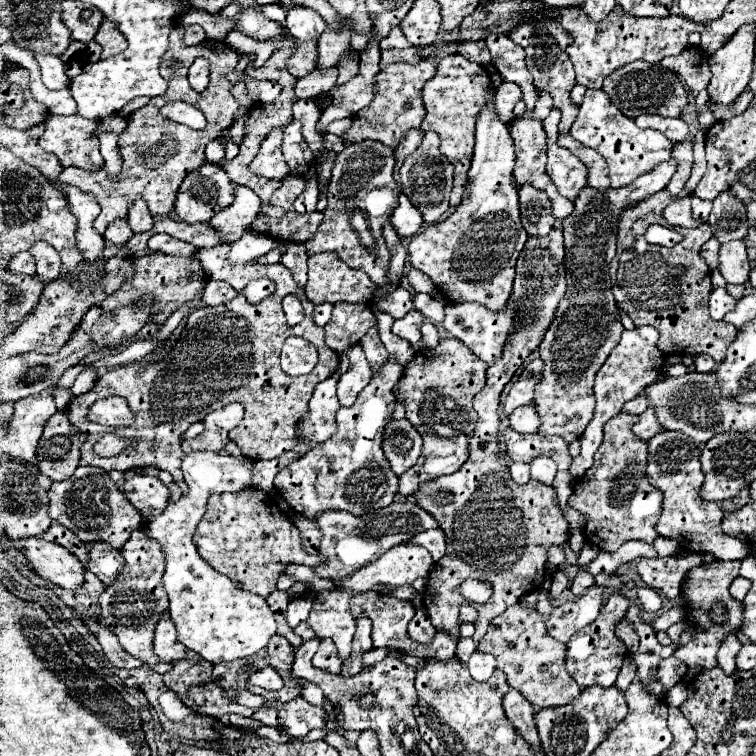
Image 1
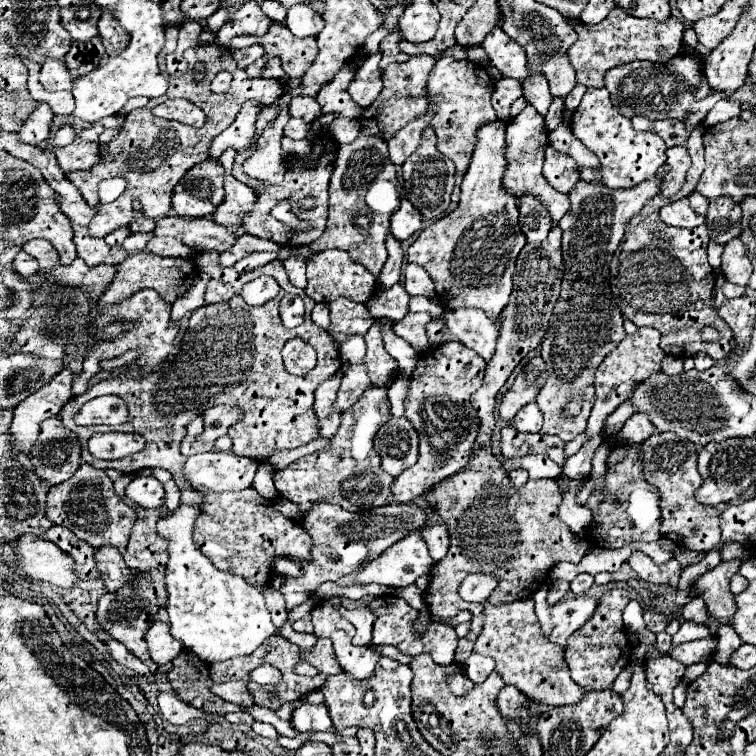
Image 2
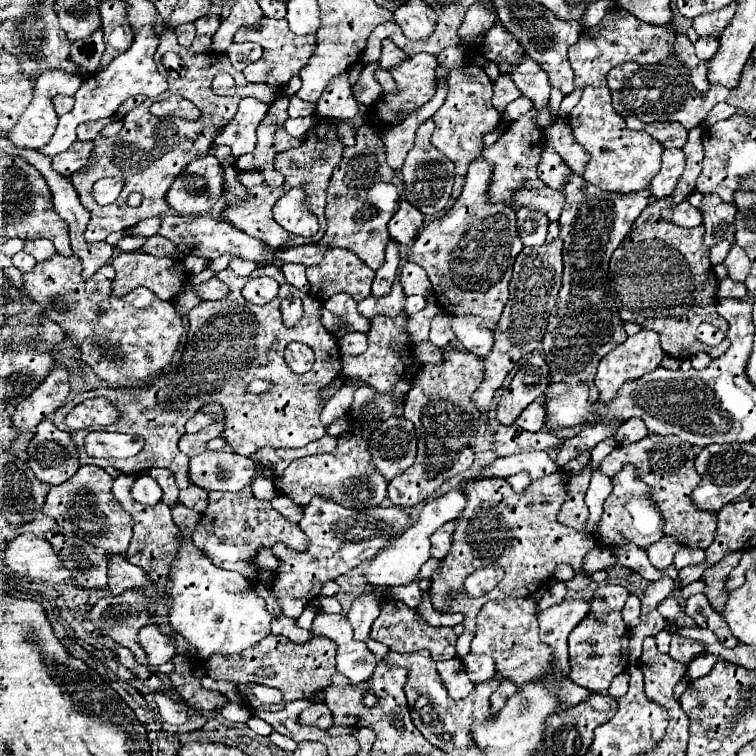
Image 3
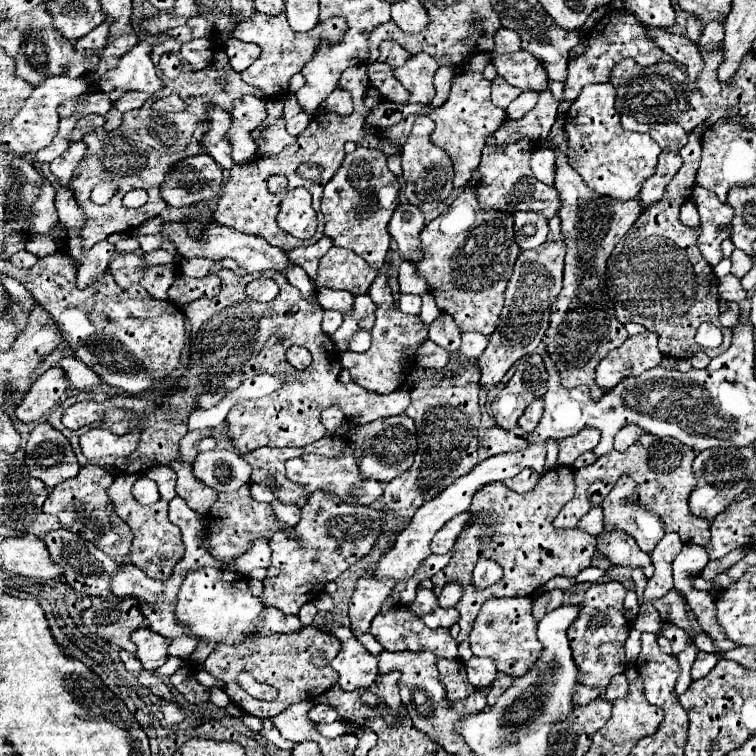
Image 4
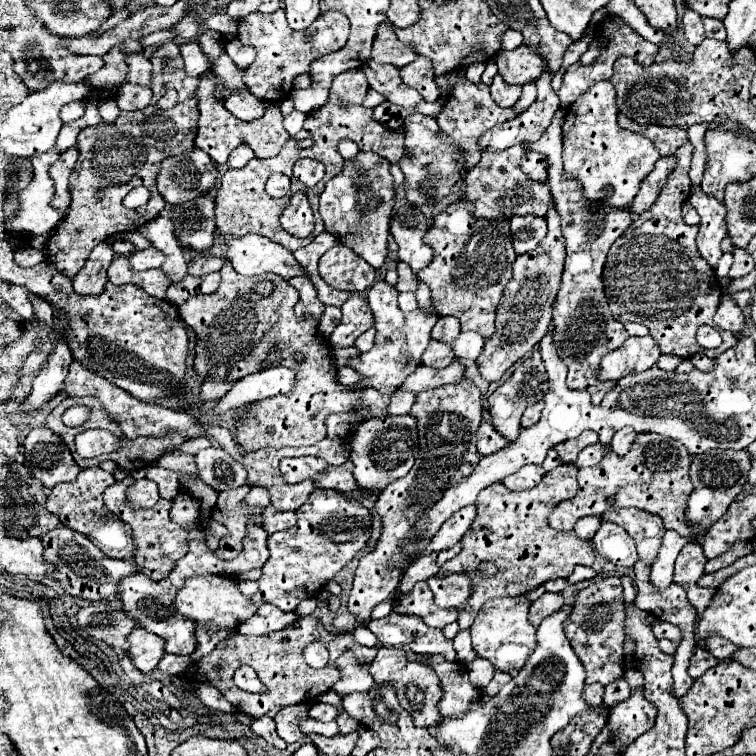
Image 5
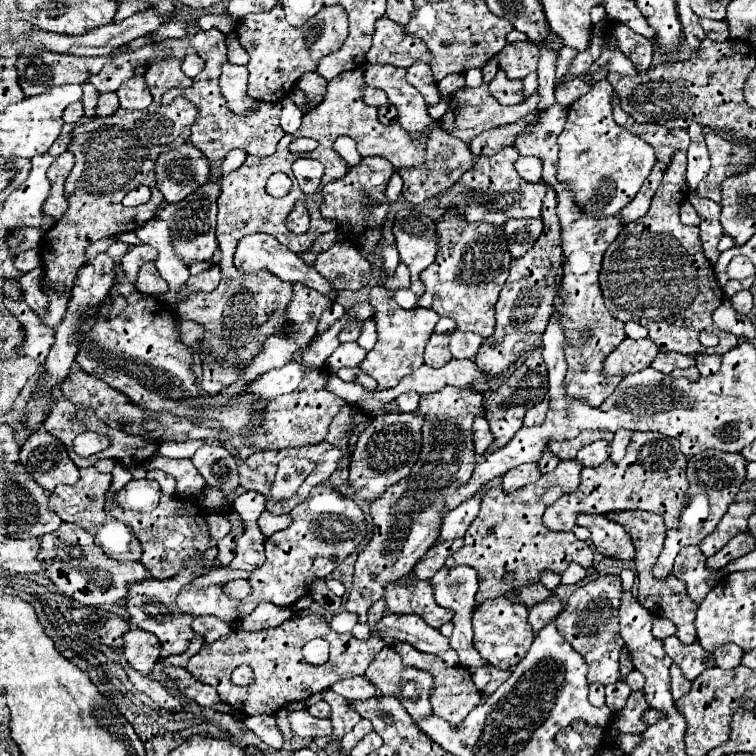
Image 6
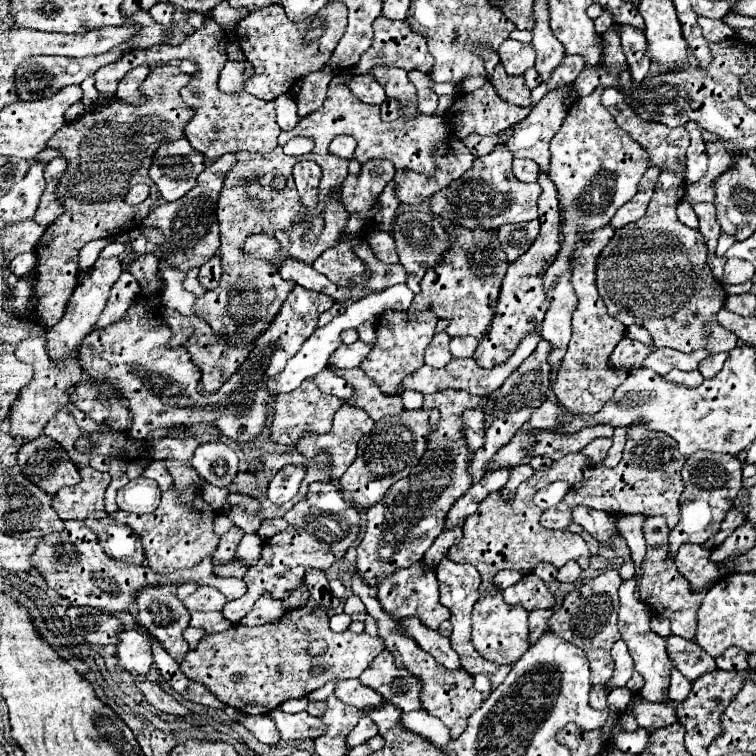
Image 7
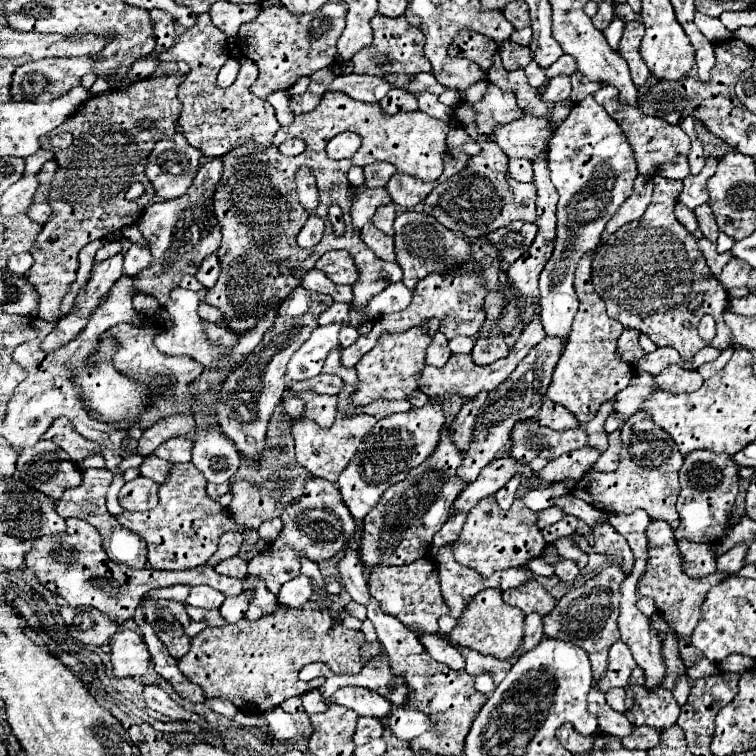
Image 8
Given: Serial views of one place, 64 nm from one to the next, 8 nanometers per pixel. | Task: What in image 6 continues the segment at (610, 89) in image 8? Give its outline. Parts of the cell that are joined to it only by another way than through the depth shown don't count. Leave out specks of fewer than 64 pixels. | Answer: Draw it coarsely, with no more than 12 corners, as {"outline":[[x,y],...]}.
{"outline":[[614,100],[614,120],[652,144],[656,158],[670,164],[678,148],[688,148],[686,130],[638,124]]}

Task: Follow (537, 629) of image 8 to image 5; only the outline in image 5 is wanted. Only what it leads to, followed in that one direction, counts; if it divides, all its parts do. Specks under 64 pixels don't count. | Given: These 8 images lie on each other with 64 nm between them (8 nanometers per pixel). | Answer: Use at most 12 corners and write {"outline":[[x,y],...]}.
{"outline":[[544,592],[530,606],[530,620],[538,626],[564,606],[560,592]]}

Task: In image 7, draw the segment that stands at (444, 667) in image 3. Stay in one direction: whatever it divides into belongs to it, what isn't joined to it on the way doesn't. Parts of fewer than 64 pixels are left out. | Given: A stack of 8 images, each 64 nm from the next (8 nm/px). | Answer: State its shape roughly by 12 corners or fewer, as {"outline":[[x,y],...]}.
{"outline":[[352,572],[358,594],[400,668],[424,680],[422,704],[452,738],[484,696],[464,670],[448,670],[404,634],[392,634],[370,588]]}

